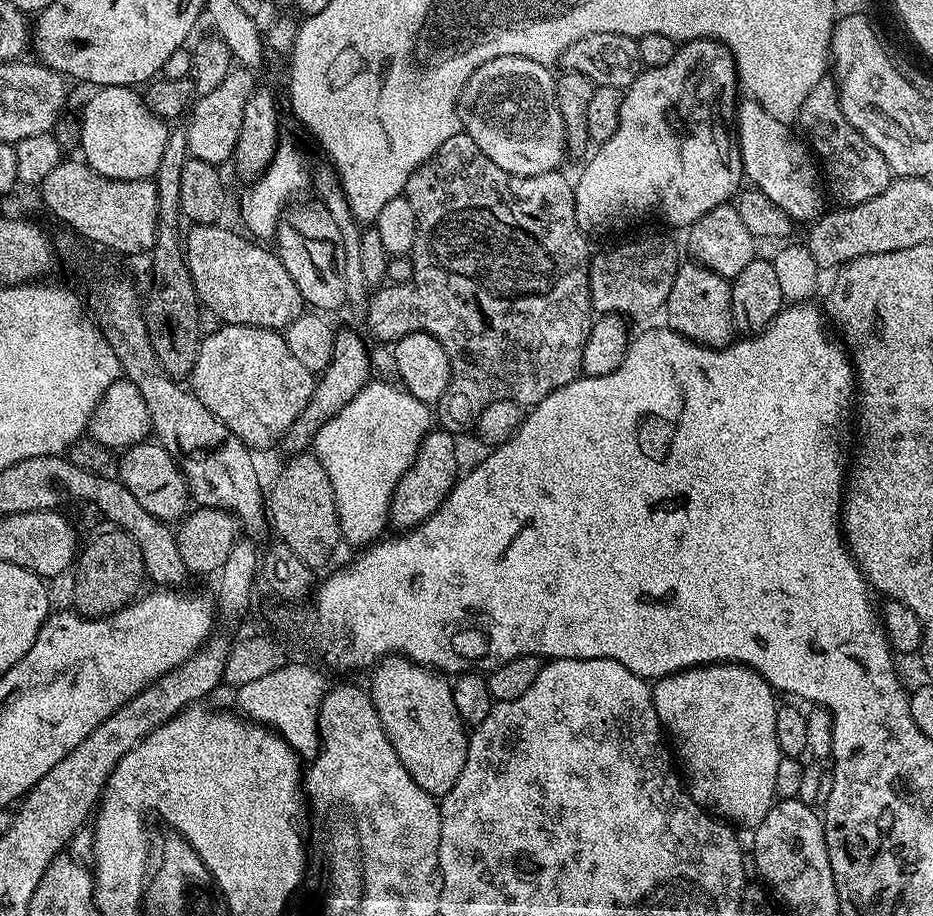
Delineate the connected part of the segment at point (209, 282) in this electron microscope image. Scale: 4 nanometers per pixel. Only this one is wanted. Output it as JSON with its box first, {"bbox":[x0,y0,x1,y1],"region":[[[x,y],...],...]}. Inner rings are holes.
{"bbox":[182,223,306,330],"region":[[[219,223],[189,227],[182,240],[190,278],[201,305],[221,316],[219,319],[225,324],[277,330],[287,328],[294,318],[301,316],[306,305],[298,286],[294,286],[294,278],[290,278],[286,266],[282,266],[279,255],[247,235],[239,236],[220,227]]]}

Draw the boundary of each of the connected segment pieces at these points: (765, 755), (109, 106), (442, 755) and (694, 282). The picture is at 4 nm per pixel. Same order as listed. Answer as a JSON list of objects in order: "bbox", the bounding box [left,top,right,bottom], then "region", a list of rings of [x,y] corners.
[{"bbox":[651,663,782,829],"region":[[[722,663],[704,664],[700,668],[675,672],[673,676],[663,676],[651,685],[651,689],[656,716],[670,740],[672,735],[674,756],[693,802],[737,829],[756,829],[778,799],[774,781],[782,753],[778,746],[778,734],[774,734],[777,693],[759,672],[748,665]]]},{"bbox":[79,84,169,180],"region":[[[123,84],[97,87],[96,92],[84,104],[84,113],[79,113],[80,146],[82,159],[98,174],[115,180],[152,180],[158,170],[163,150],[166,149],[169,125],[158,119],[148,108],[143,95],[135,87]]]},{"bbox":[370,654,469,797],"region":[[[399,654],[385,656],[370,675],[372,702],[402,766],[426,794],[444,797],[466,766],[469,738],[463,718],[454,710],[449,677]]]},{"bbox":[666,262,734,348],"region":[[[695,262],[681,263],[676,271],[674,286],[670,286],[666,313],[667,327],[682,334],[696,344],[704,344],[708,348],[726,348],[734,340],[732,311],[730,310],[730,294],[732,286],[727,276],[720,276],[714,270],[703,268]]]}]

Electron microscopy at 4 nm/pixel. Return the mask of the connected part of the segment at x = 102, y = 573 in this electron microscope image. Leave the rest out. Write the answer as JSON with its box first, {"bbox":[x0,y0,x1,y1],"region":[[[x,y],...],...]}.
{"bbox":[71,530,146,618],"region":[[[119,530],[108,531],[112,532],[94,537],[85,548],[83,545],[74,564],[76,581],[72,584],[71,607],[85,618],[113,616],[117,610],[137,599],[140,583],[146,580],[142,550],[138,550],[134,538]]]}

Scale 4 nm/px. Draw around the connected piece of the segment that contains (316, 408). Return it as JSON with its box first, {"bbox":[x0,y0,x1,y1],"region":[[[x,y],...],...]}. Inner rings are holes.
{"bbox":[282,331,373,454],"region":[[[337,331],[332,361],[323,372],[319,373],[314,394],[310,398],[306,410],[302,410],[302,414],[298,414],[294,426],[290,426],[287,436],[282,441],[282,448],[285,448],[288,454],[303,453],[307,449],[304,447],[307,444],[309,447],[315,441],[321,426],[334,414],[338,414],[338,410],[342,410],[342,406],[349,404],[361,392],[373,372],[372,358],[369,349],[367,347],[364,349],[363,338],[356,332]]]}

